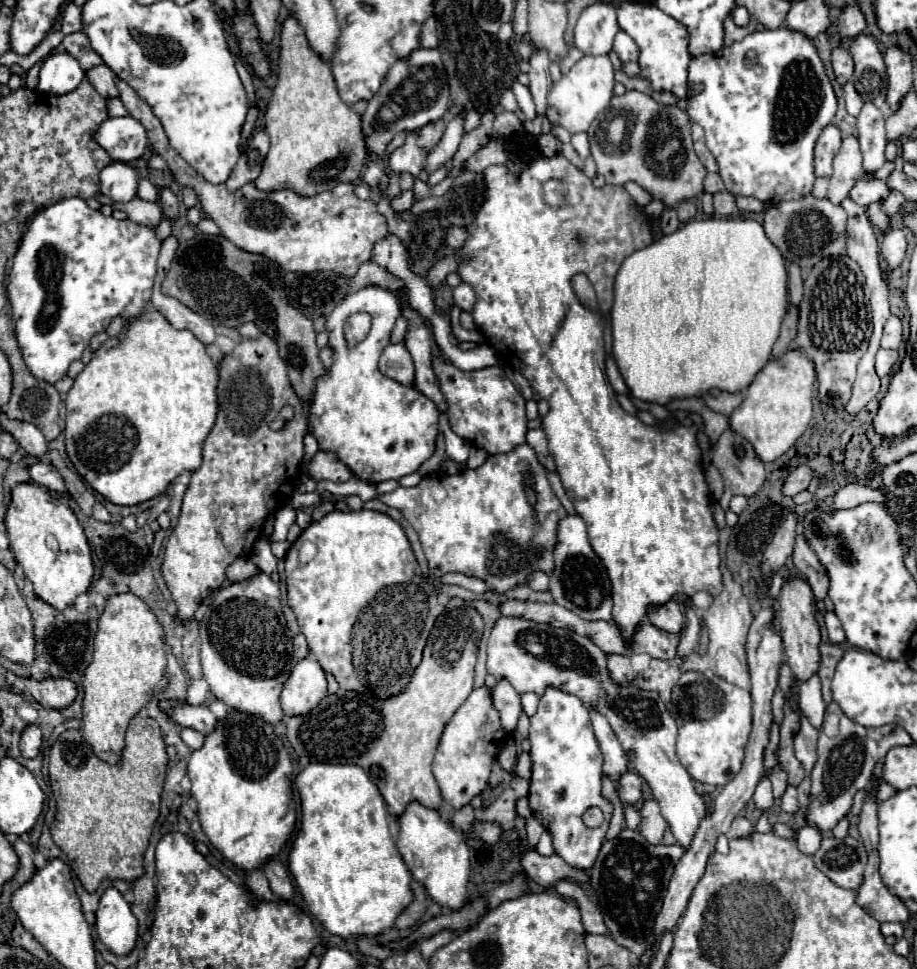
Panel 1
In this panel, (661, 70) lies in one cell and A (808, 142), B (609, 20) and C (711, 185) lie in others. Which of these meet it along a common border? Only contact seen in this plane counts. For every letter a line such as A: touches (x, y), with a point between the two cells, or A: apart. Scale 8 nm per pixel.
A: touches (687, 72)
B: touches (616, 16)
C: apart

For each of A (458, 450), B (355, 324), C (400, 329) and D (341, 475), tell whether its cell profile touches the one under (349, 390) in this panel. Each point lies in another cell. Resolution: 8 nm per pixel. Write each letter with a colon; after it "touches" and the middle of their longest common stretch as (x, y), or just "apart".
A: touches (438, 421)
B: touches (344, 329)
C: touches (392, 329)
D: touches (338, 459)

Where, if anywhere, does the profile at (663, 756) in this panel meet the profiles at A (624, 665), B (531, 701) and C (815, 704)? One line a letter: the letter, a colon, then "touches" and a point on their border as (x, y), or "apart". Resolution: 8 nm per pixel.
A: touches (612, 678)
B: touches (531, 692)
C: apart

